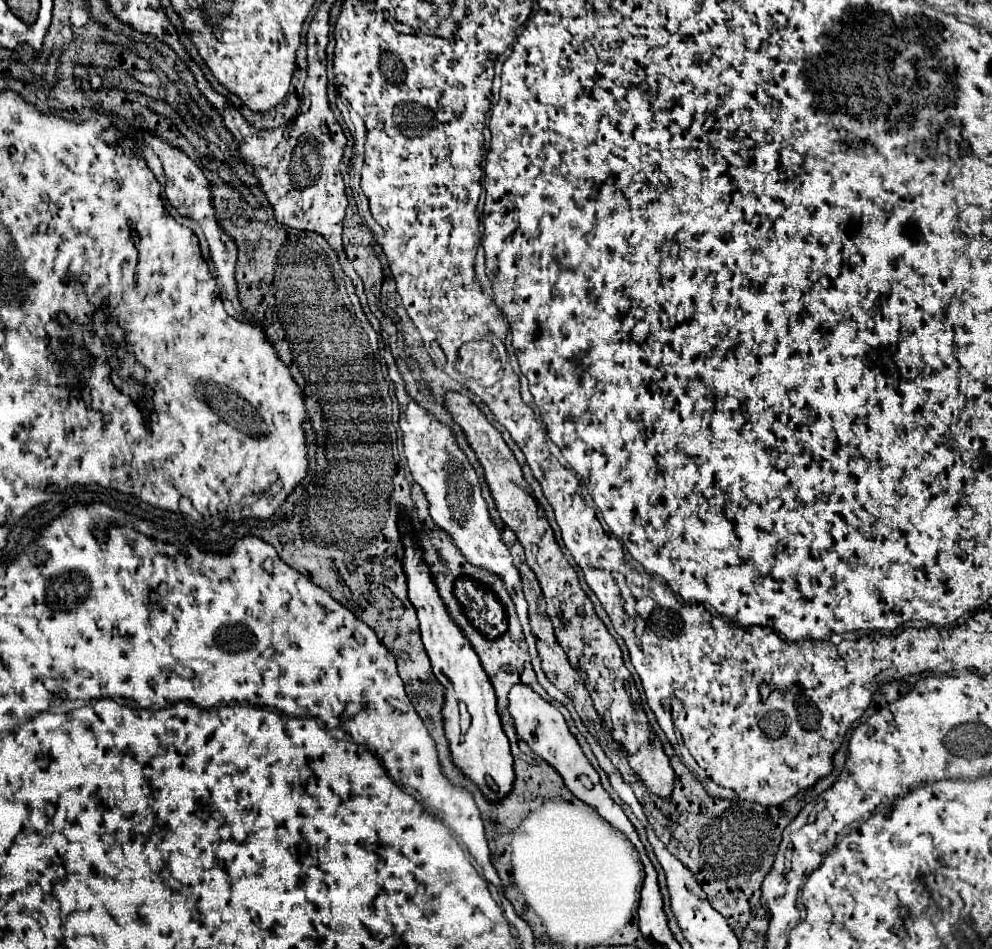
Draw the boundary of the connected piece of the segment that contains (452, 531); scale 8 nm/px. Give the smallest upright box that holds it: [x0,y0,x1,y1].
[386,358,574,716]

